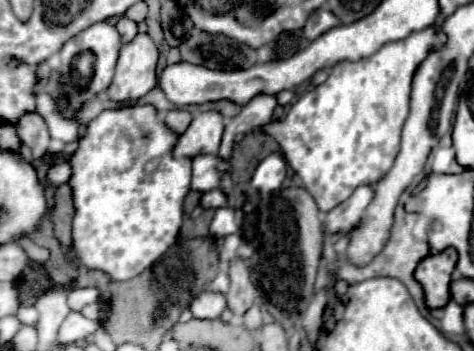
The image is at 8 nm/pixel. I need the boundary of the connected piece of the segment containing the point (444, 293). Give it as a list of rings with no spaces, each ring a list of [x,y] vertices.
[[[448,247],[438,255],[428,255],[416,269],[416,279],[420,281],[426,297],[426,305],[430,309],[440,309],[450,301],[450,283],[452,271],[456,267],[458,253]]]

